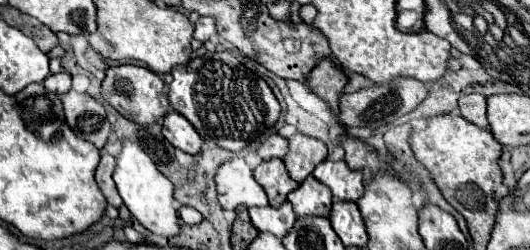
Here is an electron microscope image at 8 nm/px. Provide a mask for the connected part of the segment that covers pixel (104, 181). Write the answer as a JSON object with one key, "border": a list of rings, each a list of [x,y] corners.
{"border":[[[109,154],[107,156],[101,156],[101,162],[99,162],[99,168],[97,168],[95,178],[97,178],[97,184],[99,184],[101,192],[103,192],[103,196],[107,198],[107,202],[113,204],[115,208],[119,208],[123,202],[121,202],[121,196],[119,196],[119,192],[115,188],[113,178],[111,178],[113,168],[115,168],[115,158],[109,156]]]}

